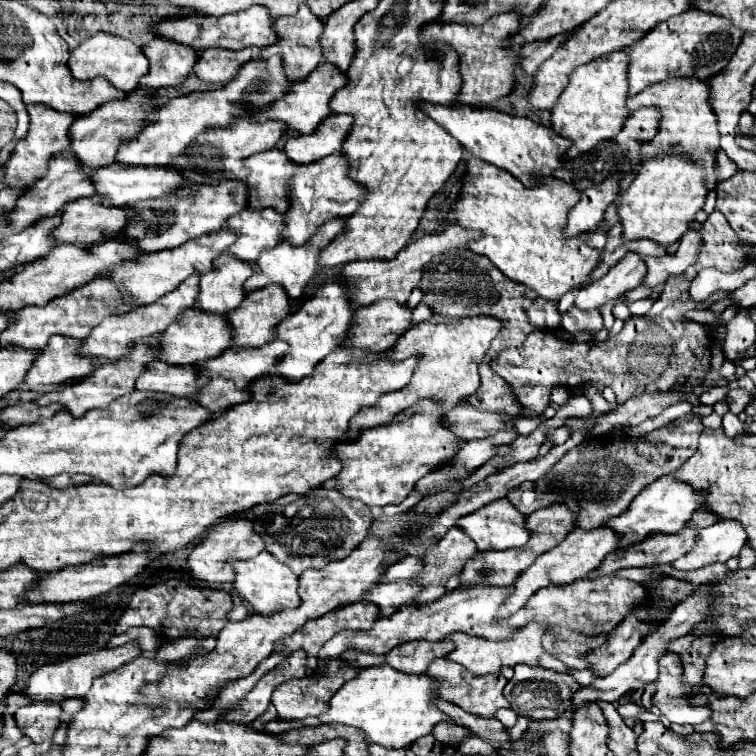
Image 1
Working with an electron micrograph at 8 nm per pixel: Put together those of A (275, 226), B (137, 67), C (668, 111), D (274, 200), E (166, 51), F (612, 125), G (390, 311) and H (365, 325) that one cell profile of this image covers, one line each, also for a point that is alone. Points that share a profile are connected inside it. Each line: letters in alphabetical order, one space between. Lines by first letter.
A
B
C
D
E
F
G H

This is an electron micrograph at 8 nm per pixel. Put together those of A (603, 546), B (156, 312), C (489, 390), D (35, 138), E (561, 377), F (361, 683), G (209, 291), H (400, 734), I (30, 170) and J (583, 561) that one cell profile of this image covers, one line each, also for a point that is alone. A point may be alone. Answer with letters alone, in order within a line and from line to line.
A J
B
C
D I
E
F H
G

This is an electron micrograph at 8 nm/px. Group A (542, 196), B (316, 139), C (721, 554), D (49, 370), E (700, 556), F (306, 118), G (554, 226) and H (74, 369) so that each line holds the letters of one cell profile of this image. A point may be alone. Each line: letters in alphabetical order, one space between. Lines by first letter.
A G
B
C E
D H
F

